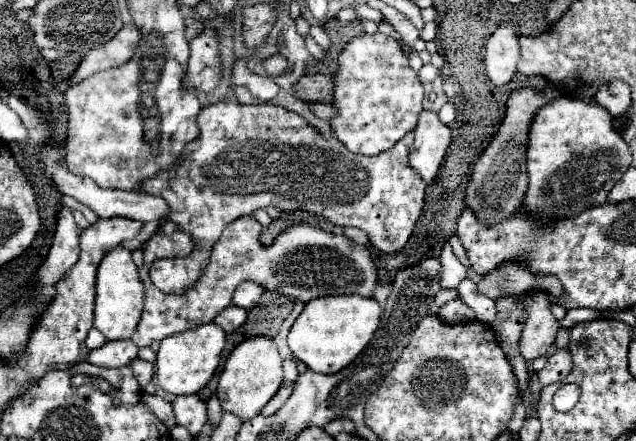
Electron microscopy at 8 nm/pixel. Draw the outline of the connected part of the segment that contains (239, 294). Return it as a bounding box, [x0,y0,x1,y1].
[233,281,263,309]

